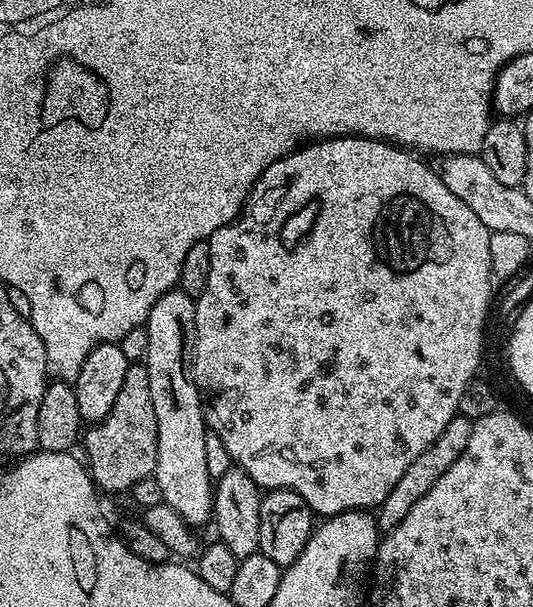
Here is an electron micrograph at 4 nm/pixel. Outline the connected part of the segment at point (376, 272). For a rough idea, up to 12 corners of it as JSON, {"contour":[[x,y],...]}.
{"contour":[[386,140],[208,237],[192,374],[262,490],[379,509],[484,352],[492,233]]}

